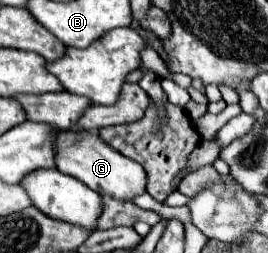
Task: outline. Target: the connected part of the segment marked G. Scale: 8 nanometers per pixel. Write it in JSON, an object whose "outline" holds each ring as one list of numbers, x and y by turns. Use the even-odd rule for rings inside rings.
{"outline":[[66,131,56,135,56,165,62,173,72,175,86,183,92,191,100,195,110,195,120,201,132,201,134,197,146,193,146,171,132,159,114,151,96,133,86,131]]}

